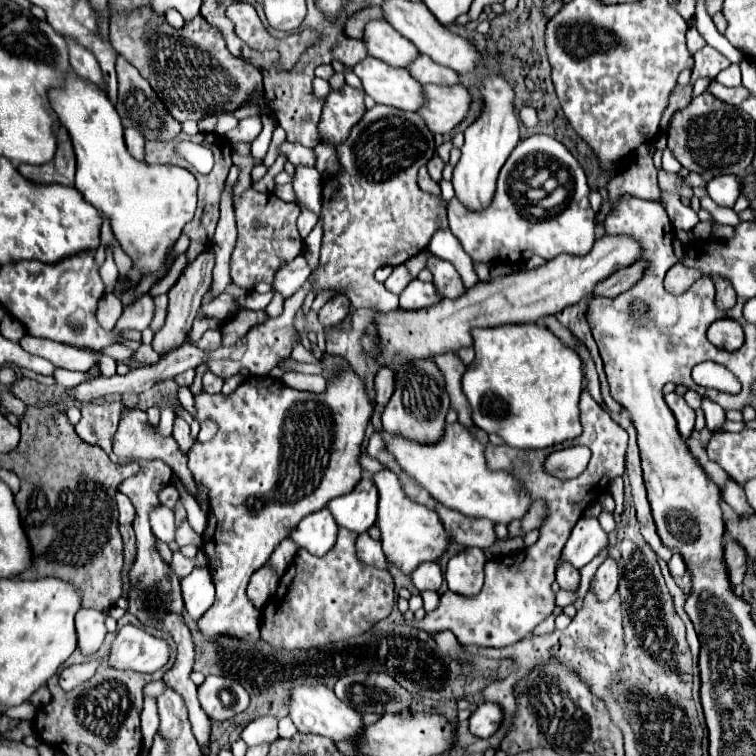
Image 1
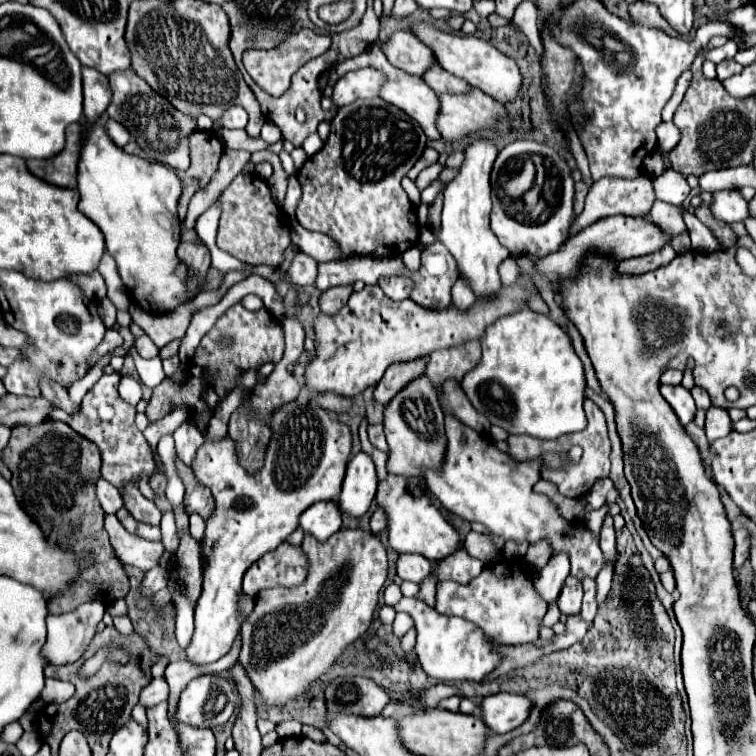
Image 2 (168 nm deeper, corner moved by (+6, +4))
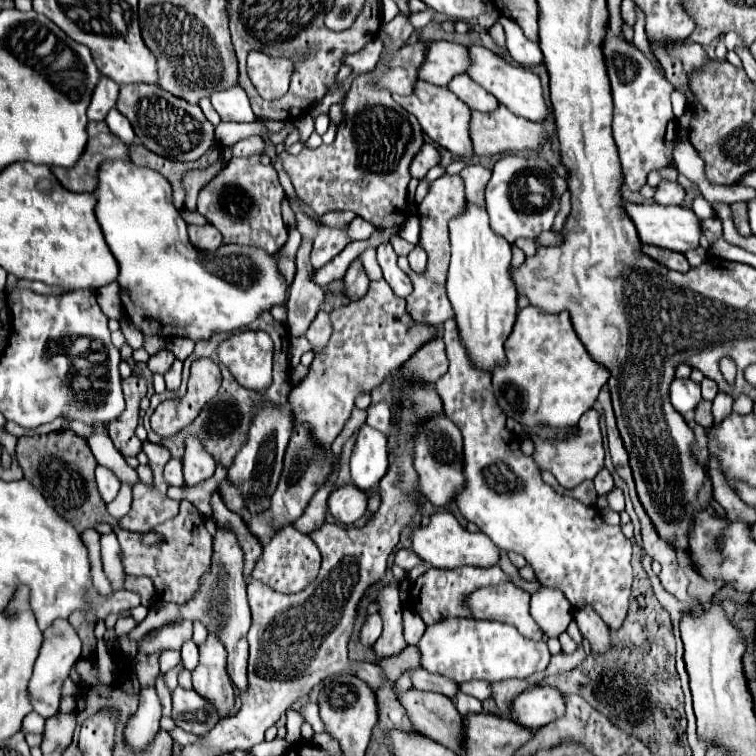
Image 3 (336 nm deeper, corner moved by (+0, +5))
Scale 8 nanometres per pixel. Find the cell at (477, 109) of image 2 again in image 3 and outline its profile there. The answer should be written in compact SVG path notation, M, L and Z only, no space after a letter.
M500 105L492 113L472 111L470 137L472 137L472 143L474 143L476 155L498 155L498 153L520 153L520 151L540 153L542 147L548 141L546 131L540 123L532 123L532 121L524 121L524 117L516 117L504 105Z

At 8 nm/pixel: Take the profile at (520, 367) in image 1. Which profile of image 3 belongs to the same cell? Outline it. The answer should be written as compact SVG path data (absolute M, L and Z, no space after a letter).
M528 305L518 311L516 325L506 341L506 357L508 365L496 367L492 371L492 383L494 383L494 393L498 399L498 405L506 413L506 417L514 417L522 425L534 427L534 425L550 425L550 427L570 427L576 425L578 419L594 405L600 387L608 381L610 371L596 363L582 341L578 339L570 317L566 311L544 315L540 309Z

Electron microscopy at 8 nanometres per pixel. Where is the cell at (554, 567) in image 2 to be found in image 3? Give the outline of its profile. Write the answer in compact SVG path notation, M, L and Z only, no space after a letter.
M540 587L532 595L530 613L546 637L560 637L572 621L572 607L558 589Z

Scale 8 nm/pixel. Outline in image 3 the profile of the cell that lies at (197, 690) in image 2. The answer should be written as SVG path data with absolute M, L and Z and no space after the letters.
M182 687L172 691L172 719L180 729L194 735L204 735L218 723L216 711L196 691Z

